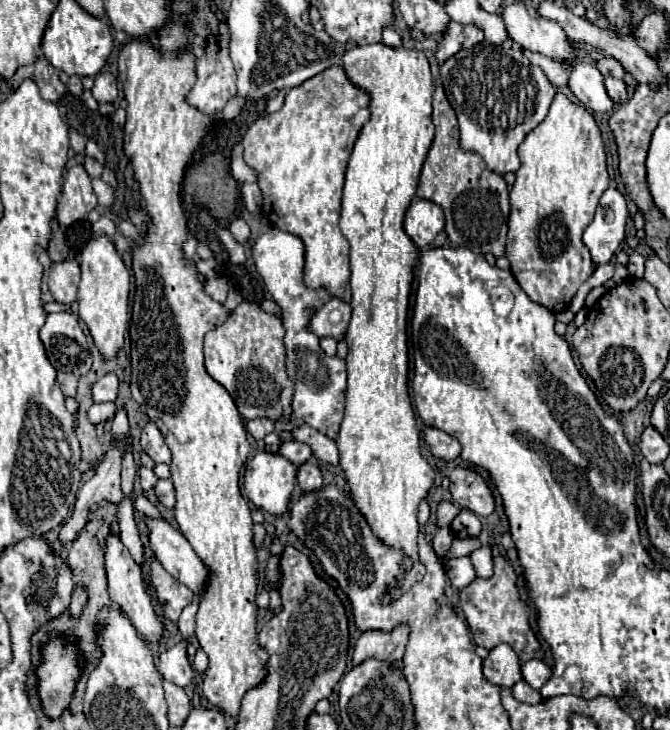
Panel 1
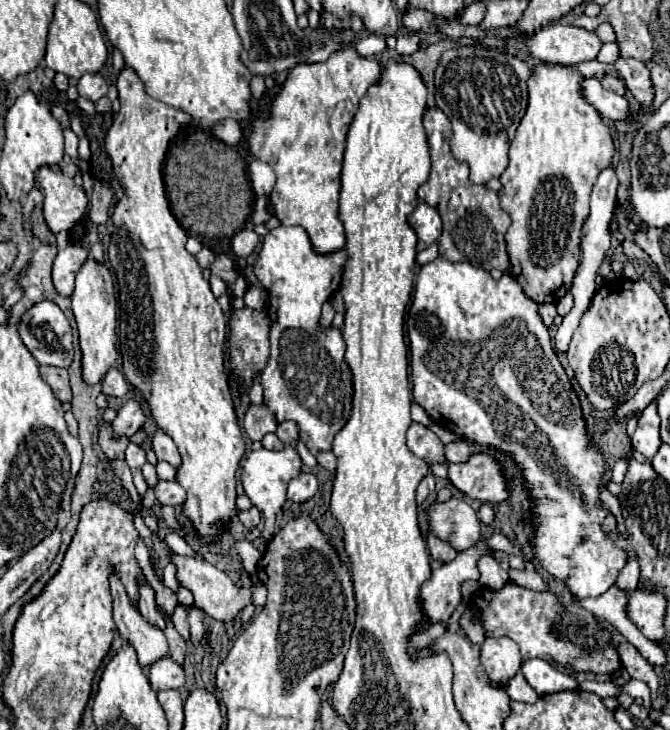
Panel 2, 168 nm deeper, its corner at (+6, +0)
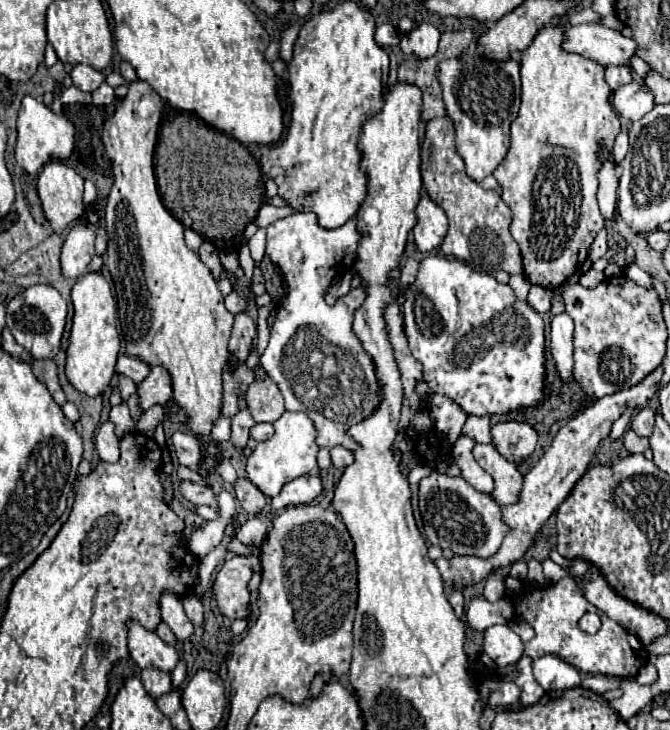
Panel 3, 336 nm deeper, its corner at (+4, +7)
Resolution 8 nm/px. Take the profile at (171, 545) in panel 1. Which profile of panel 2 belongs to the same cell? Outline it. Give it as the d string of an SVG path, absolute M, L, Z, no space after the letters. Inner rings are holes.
M170 554L170 558L178 566L178 574L176 574L178 576L178 582L192 590L196 606L200 606L210 618L226 624L226 622L234 620L244 606L250 604L250 590L244 590L242 586L234 584L232 578L226 572L218 570L216 566L212 566L208 562L202 562L202 560L196 560L196 558L190 558L190 556Z

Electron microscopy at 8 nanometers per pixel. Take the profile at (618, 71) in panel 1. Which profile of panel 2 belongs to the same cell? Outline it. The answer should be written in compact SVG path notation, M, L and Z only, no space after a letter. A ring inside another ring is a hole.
M618 58L614 62L614 68L624 78L628 90L640 102L642 110L648 112L652 106L652 100L654 100L654 86L652 86L652 78L648 74L648 68L642 62L632 60L632 58L628 58L628 60Z

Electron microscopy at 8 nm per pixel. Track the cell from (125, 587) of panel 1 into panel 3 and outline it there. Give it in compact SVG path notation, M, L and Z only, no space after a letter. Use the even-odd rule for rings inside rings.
M128 621L128 649L130 657L140 669L162 667L162 671L172 671L178 663L178 653L172 645L164 643L154 631L144 629L138 621Z

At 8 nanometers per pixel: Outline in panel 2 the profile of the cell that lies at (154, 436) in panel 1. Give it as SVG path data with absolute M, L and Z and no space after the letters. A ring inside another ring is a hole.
M158 432L158 434L152 438L152 448L154 448L158 460L166 460L166 462L170 462L174 468L180 466L180 462L182 462L180 452L178 452L176 444L172 442L172 438L170 438L168 434Z

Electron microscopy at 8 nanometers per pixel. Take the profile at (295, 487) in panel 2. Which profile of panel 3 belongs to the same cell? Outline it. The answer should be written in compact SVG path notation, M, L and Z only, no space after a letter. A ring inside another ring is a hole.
M302 475L290 483L286 483L280 491L280 495L276 495L272 499L272 511L280 511L288 505L302 505L302 503L310 503L312 499L316 499L322 491L322 481L318 475Z

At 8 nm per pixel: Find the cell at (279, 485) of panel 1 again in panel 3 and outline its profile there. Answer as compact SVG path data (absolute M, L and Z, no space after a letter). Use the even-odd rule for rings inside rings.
M286 411L276 423L274 423L274 437L268 441L258 443L258 447L250 453L248 463L246 463L246 475L248 479L266 495L266 497L276 497L280 489L302 475L318 475L318 465L316 465L316 453L318 445L314 443L314 423L306 413L290 413Z

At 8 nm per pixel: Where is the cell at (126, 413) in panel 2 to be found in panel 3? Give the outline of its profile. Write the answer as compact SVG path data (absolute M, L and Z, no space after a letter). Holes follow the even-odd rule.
M152 367L148 377L136 385L140 409L146 411L152 405L166 405L170 401L170 375L162 367Z

